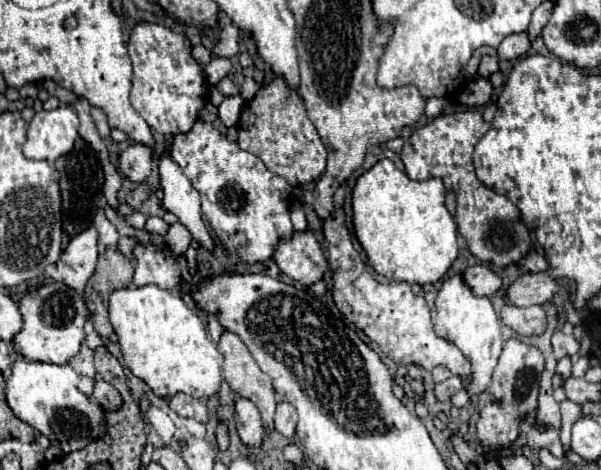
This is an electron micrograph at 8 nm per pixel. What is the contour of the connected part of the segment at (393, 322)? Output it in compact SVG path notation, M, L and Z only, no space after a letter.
M338 188L334 194L334 210L324 220L324 236L328 240L328 262L334 280L332 296L336 308L344 314L348 322L352 322L370 340L374 340L380 346L382 354L392 358L396 364L406 366L412 362L416 366L422 366L424 370L432 370L442 364L448 366L454 376L460 376L462 382L468 382L470 360L462 354L458 346L454 346L450 340L434 332L426 300L422 296L416 296L412 292L412 285L404 281L380 276L375 271L372 276L368 272L366 264L360 260L360 254L352 246L350 232L344 224L342 204L344 204L344 188Z

